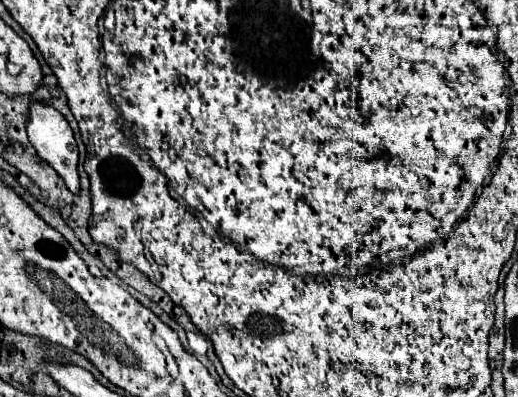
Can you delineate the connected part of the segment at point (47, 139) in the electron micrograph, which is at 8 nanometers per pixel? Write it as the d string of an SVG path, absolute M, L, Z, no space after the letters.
M31 102L29 104L29 116L27 116L27 136L29 142L33 144L33 148L37 150L37 154L51 166L57 170L57 174L65 180L65 184L69 186L69 190L77 192L79 190L79 174L77 174L77 144L73 138L73 132L69 128L69 122L65 120L65 116L51 108L47 102Z

